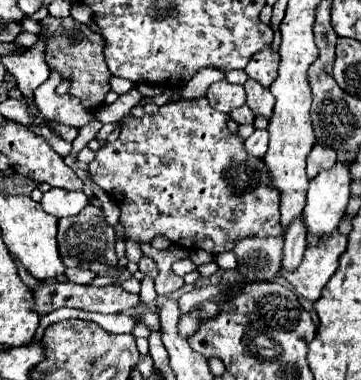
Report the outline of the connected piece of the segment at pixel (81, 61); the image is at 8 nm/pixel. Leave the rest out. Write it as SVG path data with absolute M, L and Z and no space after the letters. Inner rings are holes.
M46 16L44 20L38 22L40 24L40 36L46 38L46 50L44 50L44 58L46 64L50 66L50 70L58 70L62 80L70 80L70 96L76 96L82 106L86 110L98 110L104 104L106 94L110 92L110 70L106 66L104 60L104 40L100 34L92 32L86 24L76 22L74 18L54 18L54 16Z

